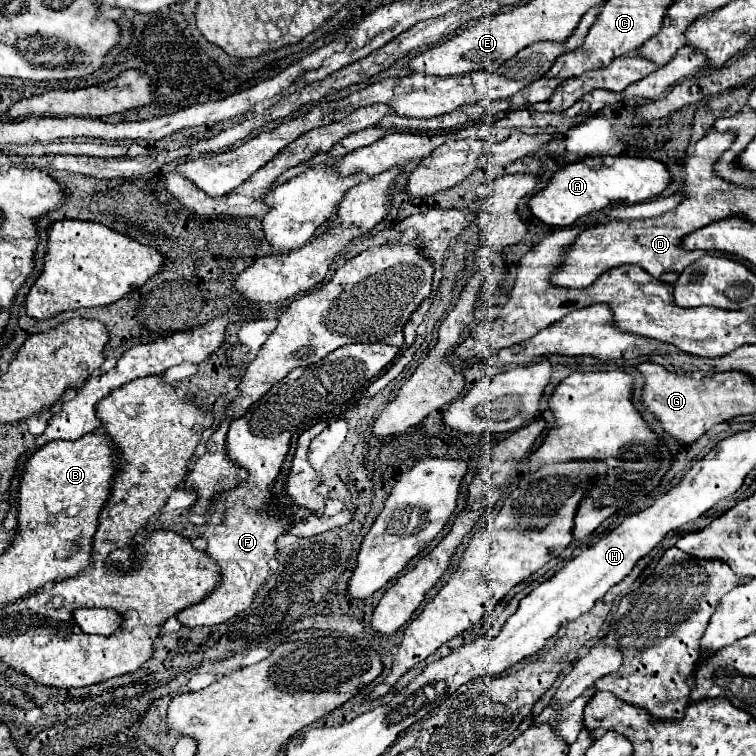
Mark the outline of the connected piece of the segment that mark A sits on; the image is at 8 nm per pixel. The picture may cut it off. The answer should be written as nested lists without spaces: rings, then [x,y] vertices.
[[[597,156],[561,168],[551,182],[529,200],[531,212],[543,224],[571,226],[577,218],[605,210],[613,204],[637,204],[659,196],[671,184],[669,168],[653,158]]]

